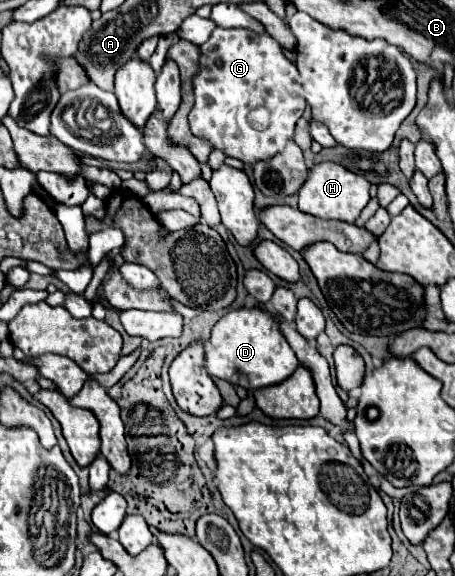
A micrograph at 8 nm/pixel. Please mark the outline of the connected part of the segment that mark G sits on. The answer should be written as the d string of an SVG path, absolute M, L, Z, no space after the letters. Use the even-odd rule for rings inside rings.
M214 29L210 39L200 45L202 47L202 59L200 59L200 73L194 77L194 107L190 111L190 129L194 135L212 141L214 149L222 149L226 155L242 159L244 163L256 163L262 159L274 157L288 139L292 139L294 125L302 117L302 111L306 107L306 101L300 93L300 73L296 65L286 59L276 39L270 35L258 35L250 29ZM264 107L270 111L270 125L266 129L254 129L248 121L248 115Z

